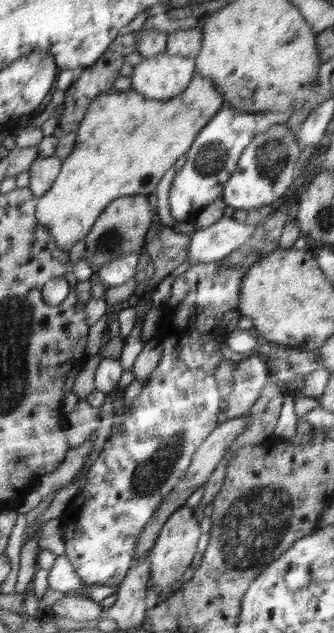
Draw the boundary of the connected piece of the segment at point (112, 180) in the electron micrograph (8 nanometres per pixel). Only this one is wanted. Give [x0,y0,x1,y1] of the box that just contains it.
[37,75,223,252]

